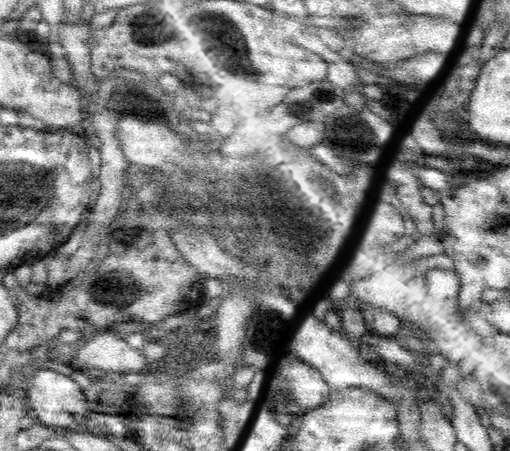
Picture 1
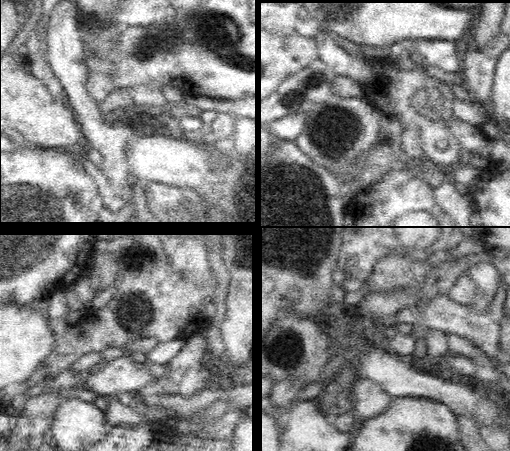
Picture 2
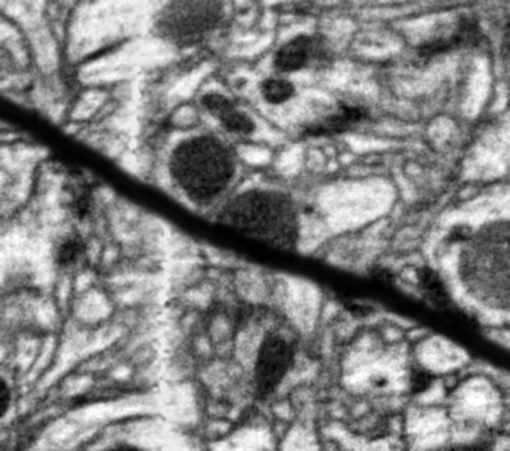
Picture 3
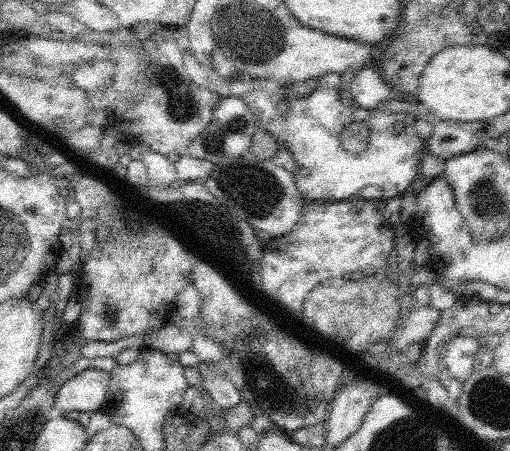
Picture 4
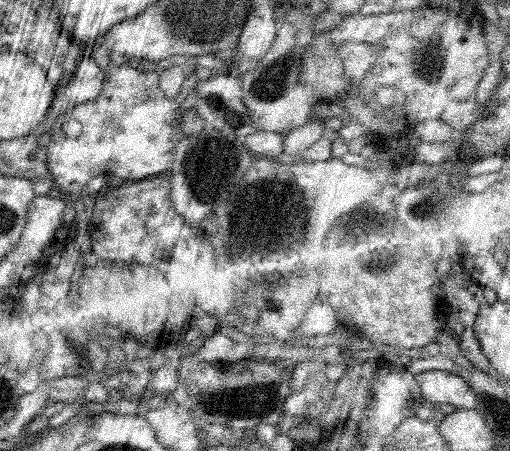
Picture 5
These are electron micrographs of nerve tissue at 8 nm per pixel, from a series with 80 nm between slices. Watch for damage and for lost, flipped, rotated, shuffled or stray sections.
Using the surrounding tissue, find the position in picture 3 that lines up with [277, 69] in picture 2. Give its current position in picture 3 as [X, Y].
[254, 91]

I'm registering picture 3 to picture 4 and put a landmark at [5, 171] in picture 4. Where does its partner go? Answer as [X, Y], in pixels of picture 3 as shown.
[485, 192]

